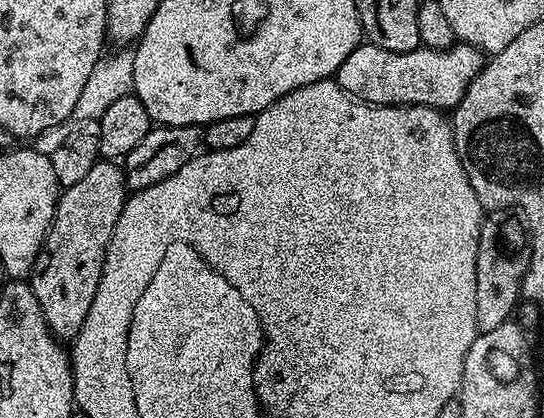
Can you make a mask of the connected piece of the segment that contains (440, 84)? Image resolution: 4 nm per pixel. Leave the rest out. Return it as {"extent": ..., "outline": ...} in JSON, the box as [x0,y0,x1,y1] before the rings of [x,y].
{"extent":[335,42,483,110],"outline":[[[362,42],[347,54],[335,79],[347,94],[364,100],[366,104],[418,104],[452,110],[463,98],[465,87],[481,73],[482,67],[483,53],[470,44],[457,42],[445,52],[424,46],[410,52],[396,52]]]}

